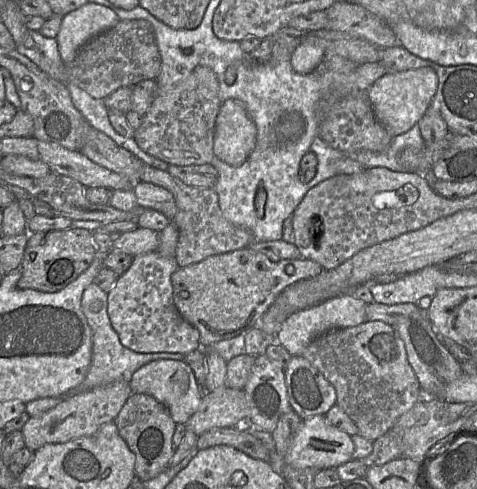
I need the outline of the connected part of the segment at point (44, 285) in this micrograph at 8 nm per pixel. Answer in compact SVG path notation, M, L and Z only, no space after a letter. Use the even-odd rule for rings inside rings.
M72 228L29 233L24 256L20 265L19 289L34 289L42 292L56 292L66 287L82 274L98 256L93 232Z

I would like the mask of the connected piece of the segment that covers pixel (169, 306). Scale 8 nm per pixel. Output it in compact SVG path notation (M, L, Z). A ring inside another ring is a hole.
M157 251L134 256L131 266L125 271L108 293L108 316L123 346L138 353L181 353L186 355L200 346L198 329L186 321L173 302L171 277L179 268L175 257L165 257Z

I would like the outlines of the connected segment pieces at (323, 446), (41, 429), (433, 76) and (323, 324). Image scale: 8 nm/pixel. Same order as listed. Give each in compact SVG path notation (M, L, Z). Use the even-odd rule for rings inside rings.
M316 415L303 420L285 454L284 461L287 465L298 470L308 468L324 470L336 469L353 460L355 446L351 436L330 425L323 415Z
M114 382L69 397L43 415L29 418L21 429L25 446L36 451L46 444L66 443L94 435L101 426L116 419L131 394L130 383Z
M430 67L385 73L369 89L376 119L392 137L407 132L420 121L430 107L437 86L438 76Z
M343 294L328 299L308 309L293 313L282 323L276 342L282 345L291 356L301 356L307 346L319 335L338 328L349 328L367 321L366 303L354 298L351 294Z

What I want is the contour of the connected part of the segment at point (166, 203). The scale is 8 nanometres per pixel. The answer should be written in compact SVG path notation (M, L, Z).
M137 181L132 188L139 208L150 208L166 215L170 220L176 215L177 206L173 194L159 185Z

